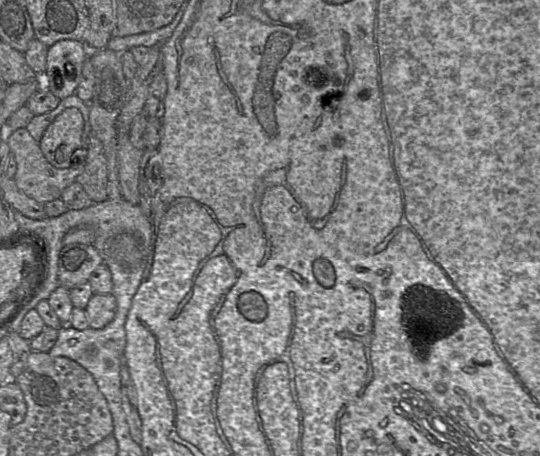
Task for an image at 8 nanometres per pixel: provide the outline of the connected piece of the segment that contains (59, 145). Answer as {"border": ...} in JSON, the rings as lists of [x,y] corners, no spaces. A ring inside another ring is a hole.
{"border":[[[76,107],[62,111],[45,130],[40,149],[46,160],[56,168],[69,168],[81,148],[84,119]]]}

